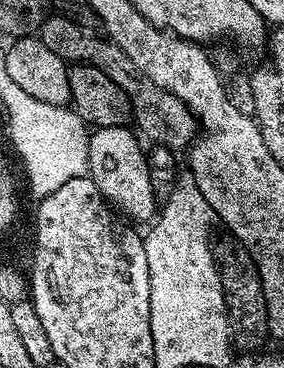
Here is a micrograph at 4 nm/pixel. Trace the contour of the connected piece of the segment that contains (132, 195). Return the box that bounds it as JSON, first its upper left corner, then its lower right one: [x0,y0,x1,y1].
[86,126,158,222]

